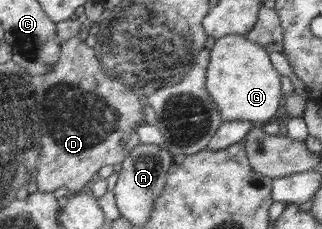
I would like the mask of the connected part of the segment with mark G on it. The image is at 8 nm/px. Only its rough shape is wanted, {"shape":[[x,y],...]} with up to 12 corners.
{"shape":[[230,34],[210,49],[222,121],[266,121],[282,103],[262,44]]}

